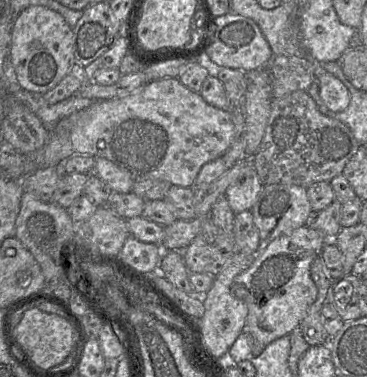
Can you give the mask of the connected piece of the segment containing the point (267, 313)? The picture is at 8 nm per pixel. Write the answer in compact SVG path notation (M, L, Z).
M310 224L304 225L264 243L251 266L234 278L231 293L247 305L244 331L253 338L254 356L260 355L272 341L290 335L299 327L317 298L310 268L326 243L327 239L320 231Z

